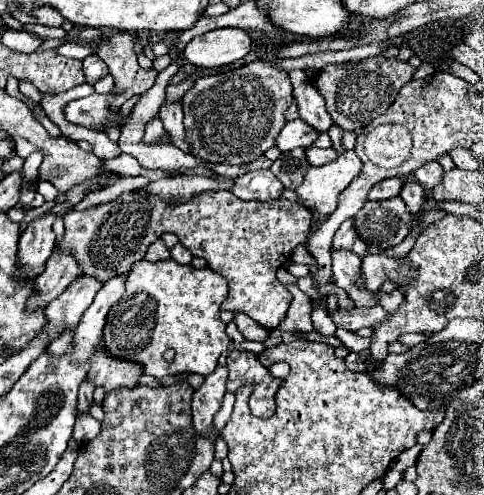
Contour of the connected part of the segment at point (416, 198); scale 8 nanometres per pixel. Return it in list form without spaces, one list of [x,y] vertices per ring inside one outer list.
[[[405,182],[403,184],[403,192],[399,192],[399,196],[407,204],[409,212],[417,212],[423,206],[425,190],[423,190],[423,186],[419,182]]]

